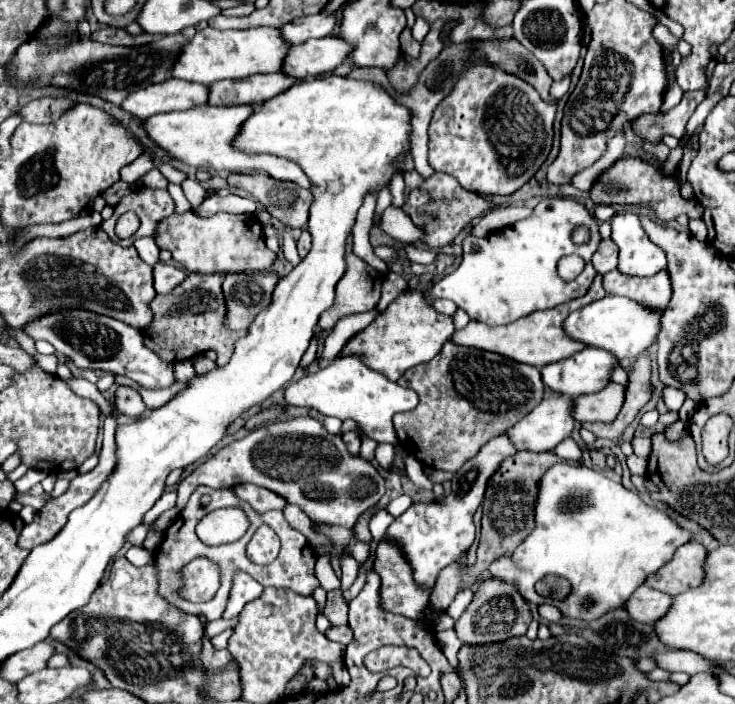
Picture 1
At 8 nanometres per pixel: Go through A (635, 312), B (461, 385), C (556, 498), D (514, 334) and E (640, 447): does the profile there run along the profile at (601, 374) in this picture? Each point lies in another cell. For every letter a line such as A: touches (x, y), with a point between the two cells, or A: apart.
A: touches (606, 350)
B: touches (541, 378)
C: apart
D: touches (564, 359)
E: apart

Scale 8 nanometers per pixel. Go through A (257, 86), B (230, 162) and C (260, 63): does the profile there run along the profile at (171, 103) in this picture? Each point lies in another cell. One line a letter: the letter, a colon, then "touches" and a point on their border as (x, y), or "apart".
A: touches (208, 93)
B: touches (176, 110)
C: touches (188, 81)

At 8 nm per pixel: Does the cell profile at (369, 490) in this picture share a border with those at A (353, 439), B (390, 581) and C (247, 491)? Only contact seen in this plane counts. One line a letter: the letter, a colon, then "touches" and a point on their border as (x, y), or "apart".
A: touches (347, 447)
B: apart
C: touches (263, 487)

